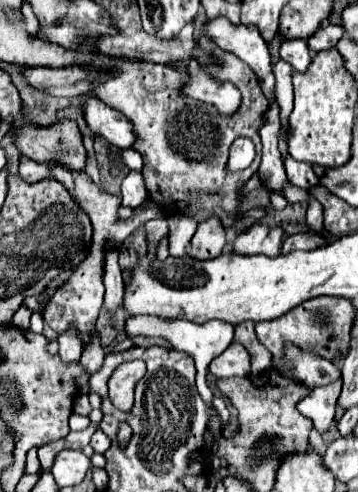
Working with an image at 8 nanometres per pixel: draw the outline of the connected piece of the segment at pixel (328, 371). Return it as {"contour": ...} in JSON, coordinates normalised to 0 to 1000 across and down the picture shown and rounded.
{"contour":[[[802,701],[791,734],[763,738],[757,746],[791,754],[802,766],[858,787],[902,787],[936,778],[953,766],[953,750],[936,738],[908,734],[902,726],[880,726],[869,717],[841,717],[841,709],[824,709],[818,701]]]}

